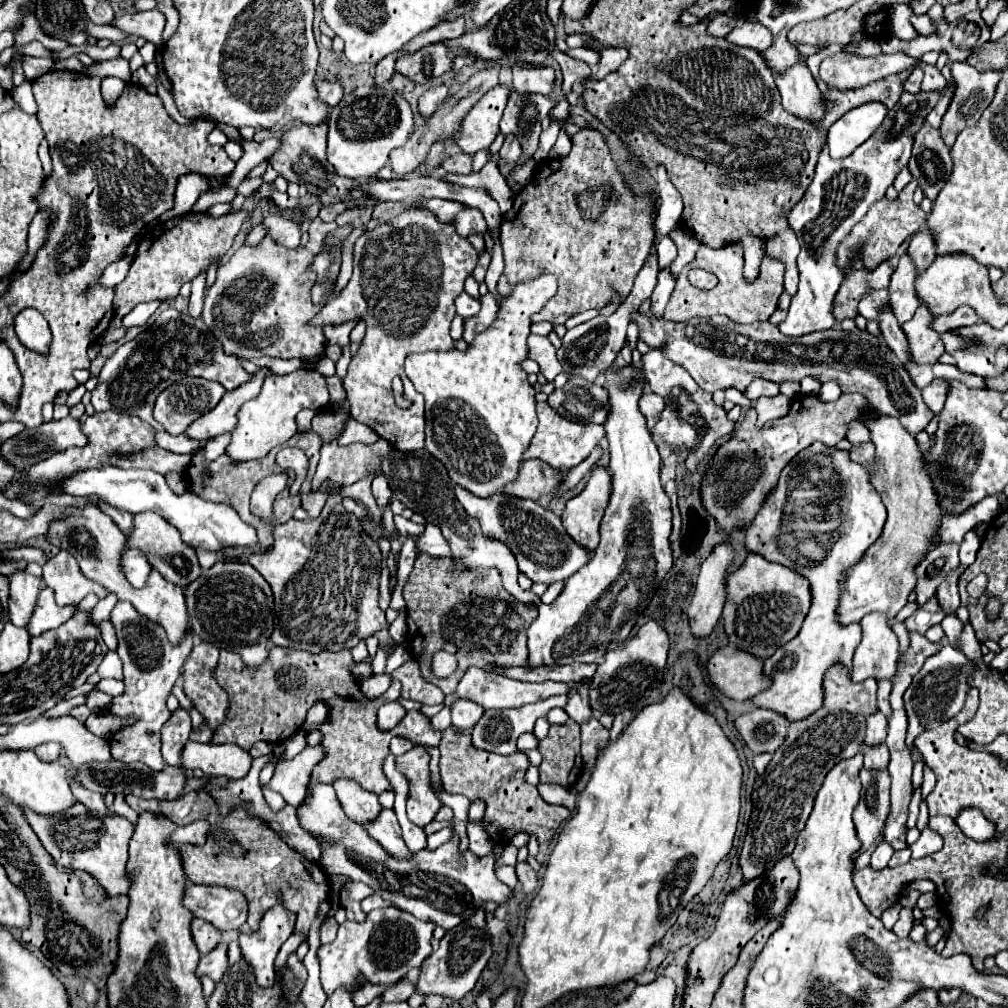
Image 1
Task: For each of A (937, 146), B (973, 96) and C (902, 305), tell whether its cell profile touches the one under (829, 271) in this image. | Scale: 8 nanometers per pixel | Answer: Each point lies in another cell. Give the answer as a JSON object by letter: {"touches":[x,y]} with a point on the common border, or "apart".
{"A":{"touches":[913,144]},"B":{"touches":[956,86]},"C":"apart"}

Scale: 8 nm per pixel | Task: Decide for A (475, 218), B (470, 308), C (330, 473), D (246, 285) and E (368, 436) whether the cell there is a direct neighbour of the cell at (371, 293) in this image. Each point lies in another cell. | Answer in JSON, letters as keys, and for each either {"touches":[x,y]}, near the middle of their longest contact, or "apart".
{"A":{"touches":[458,230]},"B":{"touches":[455,303]},"C":{"touches":[388,441]},"D":{"touches":[313,317]},"E":{"touches":[366,424]}}

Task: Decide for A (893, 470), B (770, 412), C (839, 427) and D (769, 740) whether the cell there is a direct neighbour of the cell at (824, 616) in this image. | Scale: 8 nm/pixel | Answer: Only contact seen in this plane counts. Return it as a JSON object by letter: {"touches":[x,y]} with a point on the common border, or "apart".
{"A":{"touches":[866,552]},"B":"apart","C":{"touches":[782,470]},"D":{"touches":[774,710]}}

